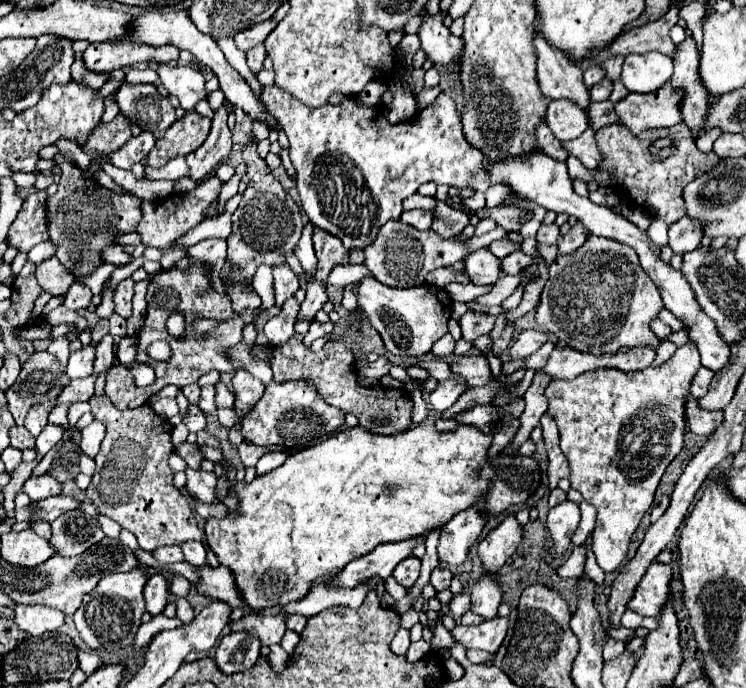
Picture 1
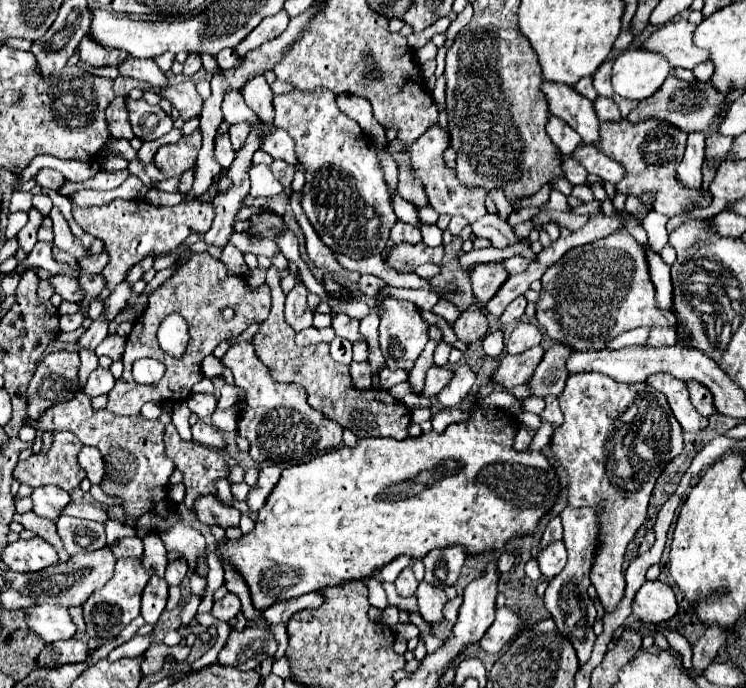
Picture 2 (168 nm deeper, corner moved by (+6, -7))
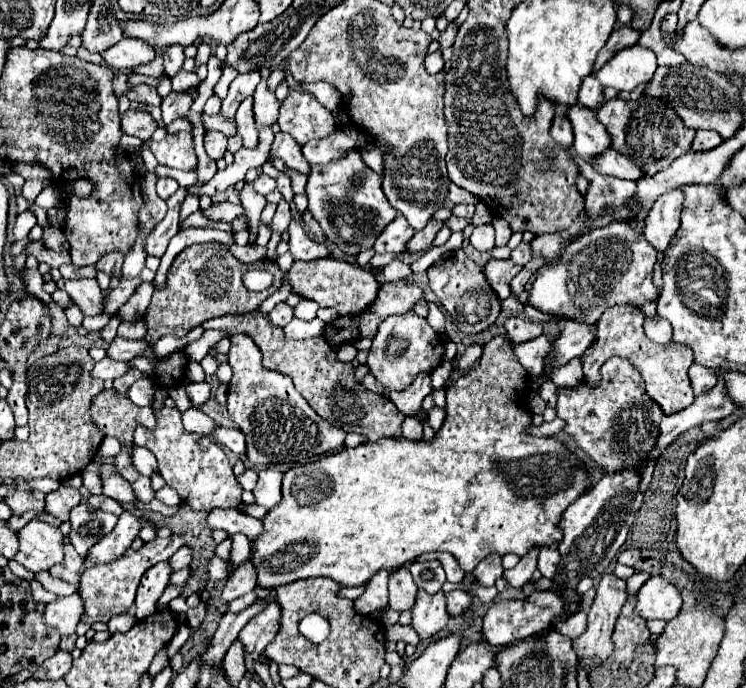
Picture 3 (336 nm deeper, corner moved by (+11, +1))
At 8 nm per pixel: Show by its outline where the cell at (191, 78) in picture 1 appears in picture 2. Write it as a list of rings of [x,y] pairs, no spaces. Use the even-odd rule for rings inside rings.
[[[128,57],[124,63],[118,65],[118,69],[120,69],[120,75],[126,75],[138,81],[146,81],[154,87],[166,87],[166,75],[158,69],[154,59]]]

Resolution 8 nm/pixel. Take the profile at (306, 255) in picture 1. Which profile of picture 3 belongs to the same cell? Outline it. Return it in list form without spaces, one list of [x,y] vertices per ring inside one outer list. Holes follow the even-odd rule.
[[[281,301],[279,305],[275,305],[275,309],[269,313],[269,321],[273,323],[273,325],[279,325],[279,327],[285,327],[291,319],[293,319],[293,307],[291,305],[287,305],[285,301]]]

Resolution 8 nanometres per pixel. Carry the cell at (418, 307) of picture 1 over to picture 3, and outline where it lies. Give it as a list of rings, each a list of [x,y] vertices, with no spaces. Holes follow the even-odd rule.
[[[409,311],[405,315],[391,315],[379,325],[369,349],[367,365],[371,369],[371,375],[377,377],[383,387],[403,391],[407,385],[413,383],[417,373],[431,373],[439,365],[443,351],[445,343],[439,339],[439,335],[427,325],[425,319]]]

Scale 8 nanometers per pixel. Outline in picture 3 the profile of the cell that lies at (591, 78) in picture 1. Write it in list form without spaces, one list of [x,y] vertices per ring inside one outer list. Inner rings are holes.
[[[587,75],[579,87],[579,105],[597,109],[603,103],[601,95],[603,95],[603,85],[597,81],[595,75]]]

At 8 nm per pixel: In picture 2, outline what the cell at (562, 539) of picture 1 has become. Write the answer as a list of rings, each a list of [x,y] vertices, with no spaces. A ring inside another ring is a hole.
[[[558,541],[558,543],[552,543],[550,547],[546,547],[540,557],[538,557],[538,565],[540,565],[540,571],[546,579],[552,579],[556,577],[564,565],[566,565],[566,549],[564,549],[564,543]]]

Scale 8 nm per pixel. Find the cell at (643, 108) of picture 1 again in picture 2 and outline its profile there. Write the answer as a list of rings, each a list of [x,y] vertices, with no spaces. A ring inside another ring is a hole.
[[[670,73],[654,95],[640,101],[640,105],[628,115],[628,121],[640,123],[640,121],[656,117],[656,119],[668,121],[670,125],[674,125],[686,133],[700,133],[700,131],[708,131],[718,117],[726,115],[726,107],[728,107],[726,97],[720,91],[714,91],[712,83],[700,83],[700,81],[686,83]]]

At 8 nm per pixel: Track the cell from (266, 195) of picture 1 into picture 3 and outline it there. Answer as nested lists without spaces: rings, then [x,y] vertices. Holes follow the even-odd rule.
[[[259,71],[249,73],[249,75],[237,75],[237,77],[233,79],[231,87],[229,87],[227,97],[223,99],[221,115],[223,115],[225,119],[233,119],[235,113],[237,113],[237,109],[239,109],[239,105],[241,105],[241,101],[253,95],[253,91],[255,91],[255,87],[259,85],[259,81],[261,81]]]

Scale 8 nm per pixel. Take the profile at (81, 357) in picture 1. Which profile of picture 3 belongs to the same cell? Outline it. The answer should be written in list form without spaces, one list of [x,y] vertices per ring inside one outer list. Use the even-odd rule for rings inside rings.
[[[139,277],[135,279],[121,279],[119,285],[115,289],[111,289],[111,293],[107,297],[103,297],[103,315],[115,315],[117,309],[127,303],[127,299],[135,293],[137,285],[139,285]]]

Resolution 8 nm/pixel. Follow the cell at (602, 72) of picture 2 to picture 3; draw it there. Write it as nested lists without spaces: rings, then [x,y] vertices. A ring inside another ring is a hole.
[[[619,27],[617,31],[613,31],[611,37],[609,37],[609,41],[605,43],[605,47],[597,55],[597,61],[593,65],[593,73],[597,73],[617,51],[621,51],[621,49],[625,49],[629,45],[635,45],[637,39],[639,39],[639,35],[641,35],[641,31],[635,31],[631,27]]]

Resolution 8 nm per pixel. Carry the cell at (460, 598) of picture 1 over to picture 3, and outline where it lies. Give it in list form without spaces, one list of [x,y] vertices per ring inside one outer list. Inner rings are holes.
[[[455,589],[451,593],[445,593],[445,599],[447,599],[447,611],[449,611],[449,615],[463,613],[463,609],[467,609],[469,603],[471,603],[471,597],[465,591],[459,591],[459,589]]]

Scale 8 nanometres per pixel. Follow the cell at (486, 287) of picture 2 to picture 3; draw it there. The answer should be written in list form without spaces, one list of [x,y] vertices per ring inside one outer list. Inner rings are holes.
[[[491,259],[485,267],[483,267],[483,275],[485,279],[489,281],[491,289],[499,295],[499,299],[507,299],[511,289],[509,289],[509,283],[511,279],[519,273],[519,265],[515,265],[513,261],[505,259],[505,261],[497,261],[497,259]]]

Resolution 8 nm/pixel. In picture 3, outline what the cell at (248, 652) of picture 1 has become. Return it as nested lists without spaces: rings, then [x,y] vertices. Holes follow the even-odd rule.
[[[277,603],[267,605],[265,611],[255,615],[239,633],[239,641],[243,643],[245,653],[263,653],[265,647],[275,639],[281,621],[281,607]]]

